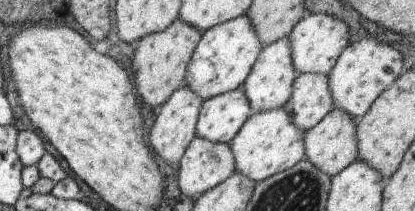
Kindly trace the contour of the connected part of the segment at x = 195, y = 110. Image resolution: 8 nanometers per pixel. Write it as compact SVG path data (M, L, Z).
M186 83L160 108L160 113L153 123L150 142L152 142L152 150L165 161L168 167L179 165L184 153L197 137L197 124L203 104L204 98L200 98Z

